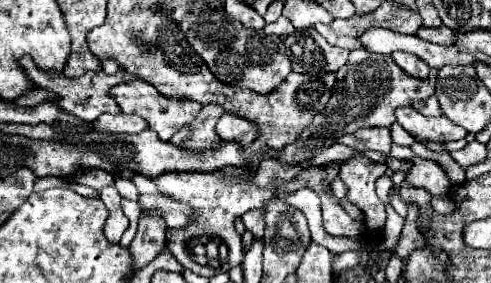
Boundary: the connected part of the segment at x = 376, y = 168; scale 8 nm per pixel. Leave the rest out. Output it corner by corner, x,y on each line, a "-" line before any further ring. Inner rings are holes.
363,153
341,161
339,177
347,185
347,199
355,203
365,215
365,237
381,233
385,227
385,205
375,195
375,181
385,173
387,163
375,163

